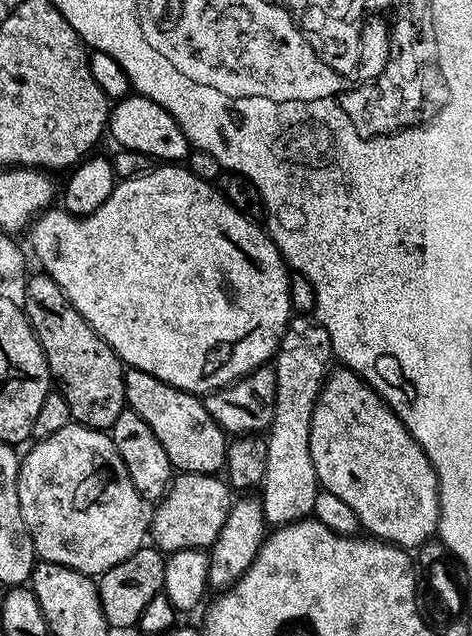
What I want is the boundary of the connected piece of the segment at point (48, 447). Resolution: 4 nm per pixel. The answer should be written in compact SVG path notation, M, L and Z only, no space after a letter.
M72 424L53 432L53 436L38 439L34 445L19 463L17 496L21 500L21 516L25 516L36 555L42 561L65 564L83 574L98 576L145 545L149 534L149 518L146 513L143 515L145 502L133 486L110 433Z

